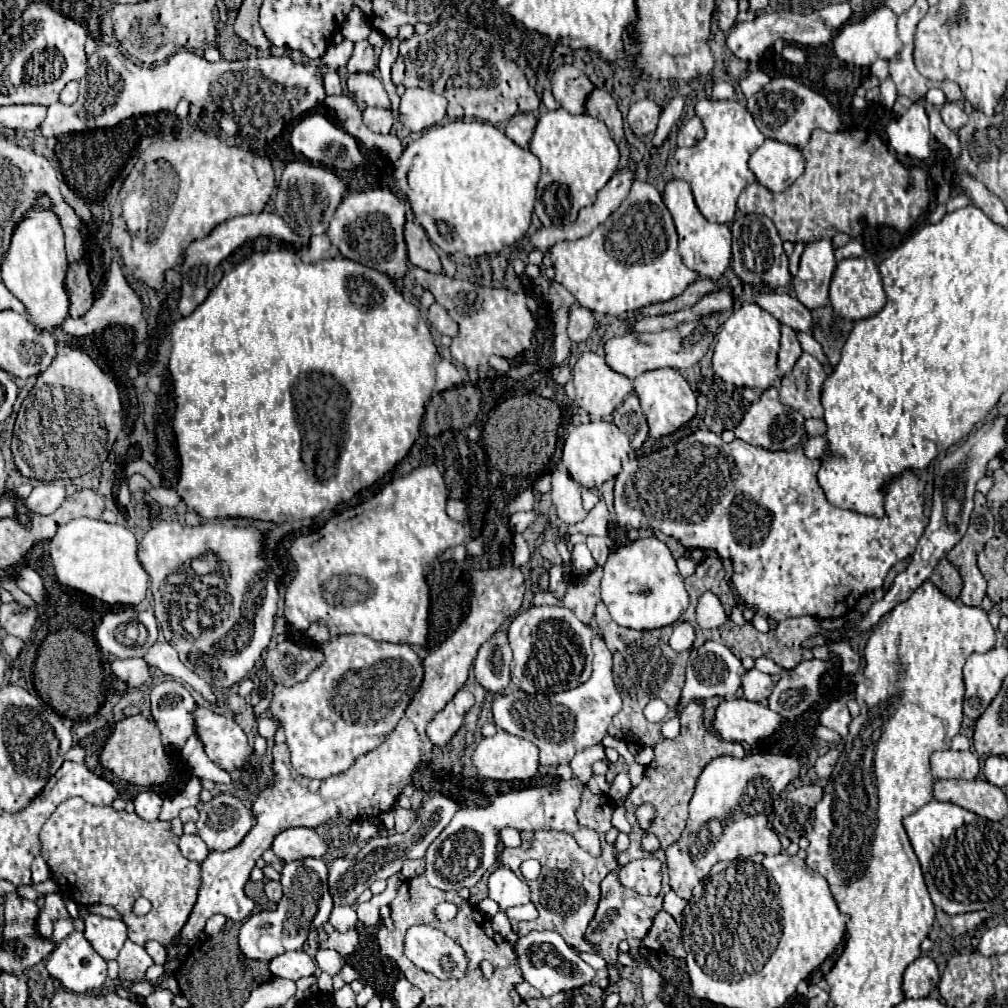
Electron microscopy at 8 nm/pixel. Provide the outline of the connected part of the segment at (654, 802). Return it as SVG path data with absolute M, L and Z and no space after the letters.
M690 701L684 707L684 711L680 713L680 725L682 725L682 731L680 731L680 735L676 739L664 739L664 741L660 741L654 747L654 759L646 767L644 779L640 781L638 787L634 787L634 791L628 797L628 801L624 803L626 817L628 817L630 825L632 825L632 833L630 833L630 847L624 853L618 853L618 869L624 867L626 863L634 861L634 859L646 857L646 853L640 847L640 839L642 839L644 831L642 831L642 827L636 821L636 809L642 803L650 803L656 809L656 817L654 817L654 821L652 821L648 831L656 833L658 839L662 841L660 851L656 851L656 859L660 859L664 863L666 861L664 849L680 839L680 833L682 833L682 829L686 825L688 803L692 799L696 781L698 781L702 769L706 767L706 763L710 763L716 757L722 757L722 755L730 755L730 757L744 757L746 755L740 743L724 741L718 733L712 733L704 725L704 705L702 703Z

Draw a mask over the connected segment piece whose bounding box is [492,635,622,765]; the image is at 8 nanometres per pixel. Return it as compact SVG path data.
M600 635L592 639L592 649L592 677L572 691L562 691L556 695L528 695L524 691L512 691L494 697L492 715L496 727L532 741L540 749L542 765L558 765L560 761L568 765L576 753L598 745L608 733L606 729L610 725L610 719L622 709L622 699L616 691L612 675L612 655Z

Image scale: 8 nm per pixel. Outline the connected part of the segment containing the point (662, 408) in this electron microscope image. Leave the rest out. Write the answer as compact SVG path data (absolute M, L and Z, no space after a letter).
M656 369L656 371L642 373L640 377L634 379L634 391L640 397L642 411L648 419L648 427L650 427L648 435L652 439L660 439L660 437L674 433L678 427L682 427L696 415L694 391L690 389L688 381L676 369Z

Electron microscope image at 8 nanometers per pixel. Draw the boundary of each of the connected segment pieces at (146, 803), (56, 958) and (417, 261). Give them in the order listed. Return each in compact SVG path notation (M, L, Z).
M144 791L134 799L134 811L146 821L156 821L162 809L162 799L154 791Z
M72 931L58 945L58 949L48 957L46 969L74 993L92 993L108 979L106 961L90 947L82 931Z
M408 213L408 221L406 221L406 245L408 245L408 259L412 265L426 269L430 273L442 273L442 265L440 265L440 257L434 251L426 231L422 229L422 225L412 217L412 213Z

